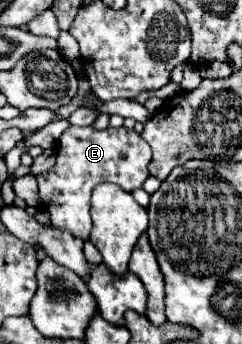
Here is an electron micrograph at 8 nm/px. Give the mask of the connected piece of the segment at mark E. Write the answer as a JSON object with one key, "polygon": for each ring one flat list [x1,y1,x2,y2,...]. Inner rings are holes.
{"polygon":[[69,126,59,138,55,166,37,176,39,196,41,196,41,202,43,202,45,210,51,216,51,224,55,228,69,230,71,234,75,234,75,238,89,240,89,232,91,232,89,208,91,208,91,192,93,192,93,188,103,184,103,182,110,182,121,186,125,192,133,192,135,188,141,188,141,184,149,176,149,172,147,172,149,160,151,160,151,148,147,146,147,142,135,130,129,130,125,126,121,126,121,128,105,128,105,130,97,130,93,126]]}

